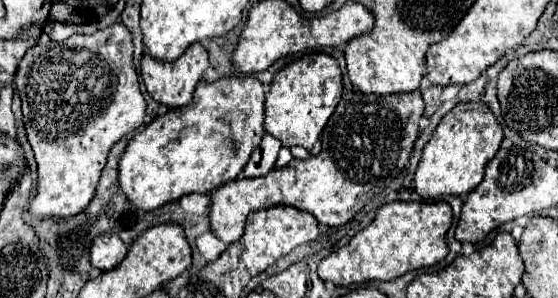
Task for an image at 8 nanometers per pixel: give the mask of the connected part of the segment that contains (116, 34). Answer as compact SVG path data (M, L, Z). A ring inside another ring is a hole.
M114 23L92 35L74 35L66 41L44 39L24 55L16 73L16 89L22 99L28 141L38 163L38 191L30 199L30 213L36 217L78 215L94 197L112 145L144 123L146 101L132 65L132 35L122 23Z

